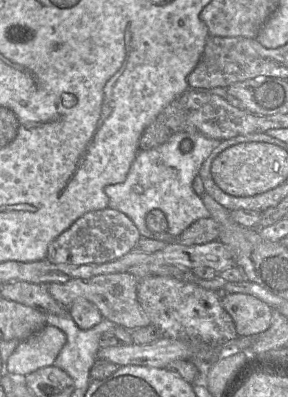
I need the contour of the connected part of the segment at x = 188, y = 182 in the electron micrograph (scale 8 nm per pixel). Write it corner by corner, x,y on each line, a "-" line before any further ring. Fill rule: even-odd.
178,132
155,148
139,151
126,180
105,187
109,208
127,215
138,228
141,236
172,243
175,237
192,223
210,217
202,198
193,190
192,181
220,141
222,140
208,138
199,133
-
186,139
192,142
192,149
189,152
183,152
180,148
181,143
-
153,209
159,209
165,214
168,223
166,232
157,234
148,229
146,216

